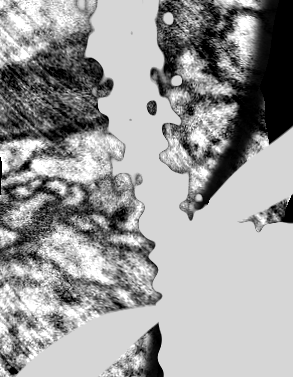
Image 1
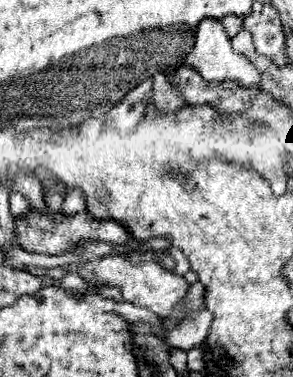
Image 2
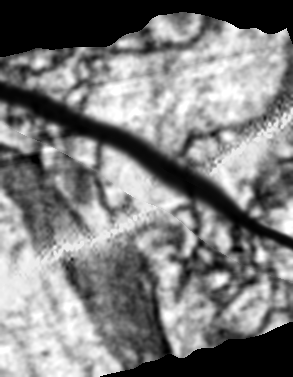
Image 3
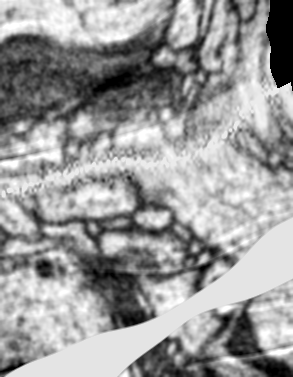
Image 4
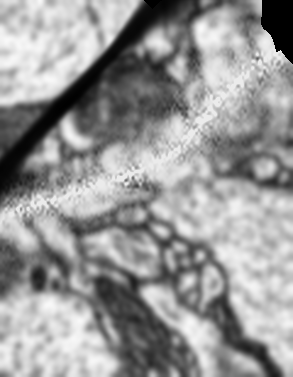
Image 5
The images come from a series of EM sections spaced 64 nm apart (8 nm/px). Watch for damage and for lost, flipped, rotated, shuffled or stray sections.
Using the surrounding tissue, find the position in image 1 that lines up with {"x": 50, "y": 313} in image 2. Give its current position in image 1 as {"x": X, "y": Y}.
{"x": 25, "y": 303}

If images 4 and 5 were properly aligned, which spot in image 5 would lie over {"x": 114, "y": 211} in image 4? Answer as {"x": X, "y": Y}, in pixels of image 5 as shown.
{"x": 96, "y": 210}

